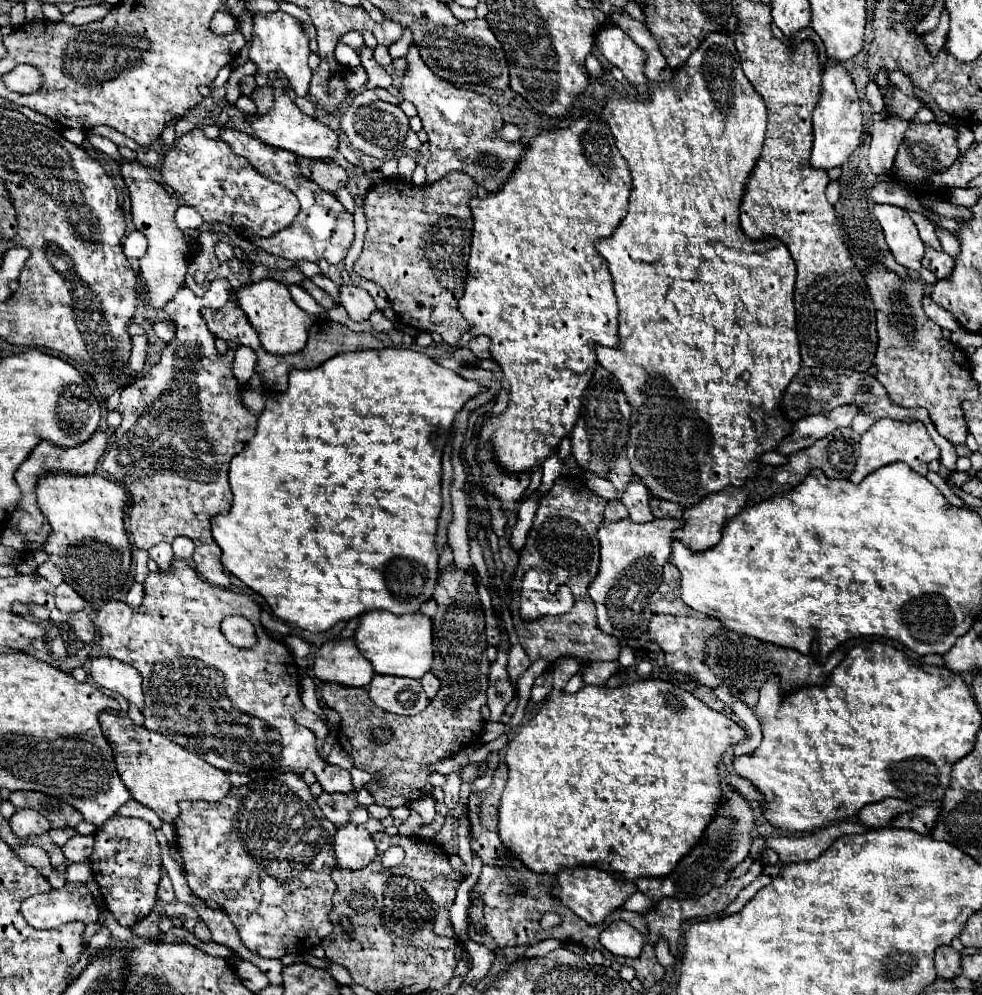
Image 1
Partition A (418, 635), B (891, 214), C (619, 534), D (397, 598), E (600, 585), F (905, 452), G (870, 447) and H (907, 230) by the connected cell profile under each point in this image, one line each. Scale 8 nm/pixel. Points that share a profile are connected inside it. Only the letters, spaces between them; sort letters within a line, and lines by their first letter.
A
B H
C E
D
F G

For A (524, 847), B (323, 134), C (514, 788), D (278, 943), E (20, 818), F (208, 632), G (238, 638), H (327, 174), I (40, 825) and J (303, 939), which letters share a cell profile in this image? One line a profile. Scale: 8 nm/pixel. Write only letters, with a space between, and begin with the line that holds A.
A C
B
D J
E I
F
G
H

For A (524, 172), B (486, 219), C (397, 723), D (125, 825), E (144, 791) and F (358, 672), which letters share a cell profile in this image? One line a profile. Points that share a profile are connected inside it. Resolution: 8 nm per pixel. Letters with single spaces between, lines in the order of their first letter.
A B
C
D
E
F

